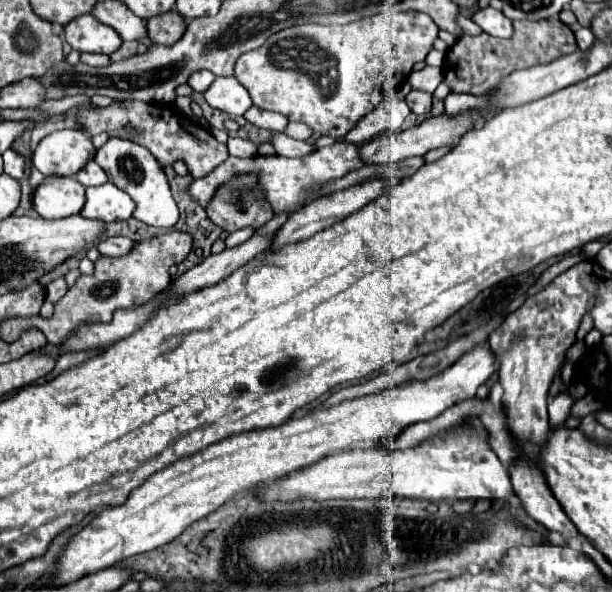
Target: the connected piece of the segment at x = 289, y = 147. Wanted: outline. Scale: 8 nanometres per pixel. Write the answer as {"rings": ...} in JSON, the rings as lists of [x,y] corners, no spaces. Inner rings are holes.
{"rings":[[[273,132],[271,144],[273,144],[275,152],[277,152],[277,154],[283,154],[283,156],[305,156],[305,154],[309,154],[311,150],[315,150],[311,142],[293,140],[293,138],[289,138],[287,134],[283,134],[283,132]]]}

